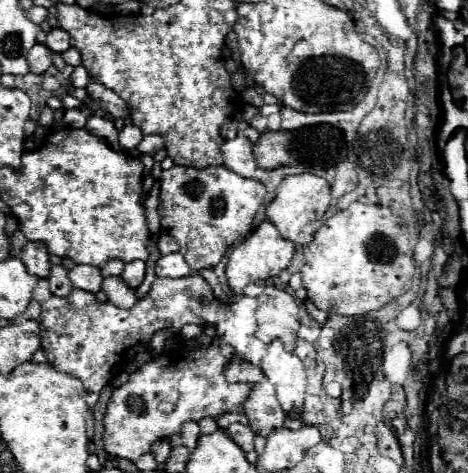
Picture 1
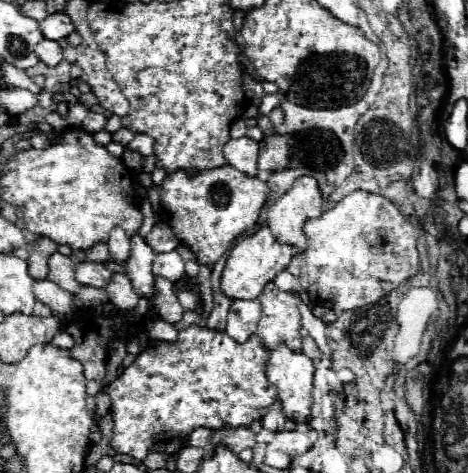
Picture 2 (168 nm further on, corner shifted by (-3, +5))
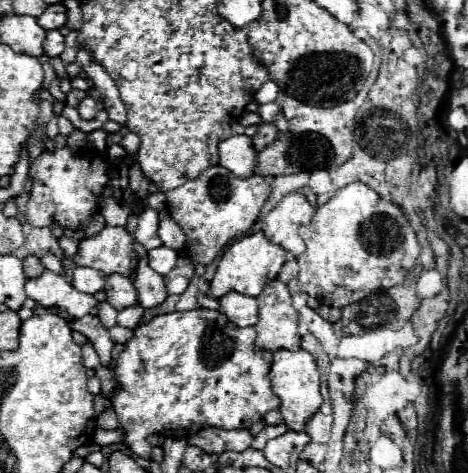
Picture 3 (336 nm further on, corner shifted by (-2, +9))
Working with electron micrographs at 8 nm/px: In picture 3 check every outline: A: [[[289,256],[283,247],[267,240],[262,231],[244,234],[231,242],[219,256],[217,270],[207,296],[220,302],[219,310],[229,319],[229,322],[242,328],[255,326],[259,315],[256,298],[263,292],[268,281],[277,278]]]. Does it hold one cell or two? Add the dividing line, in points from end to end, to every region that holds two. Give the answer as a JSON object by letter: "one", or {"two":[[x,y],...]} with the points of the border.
{"A":{"two":[[256,297],[230,291],[219,301]]}}

